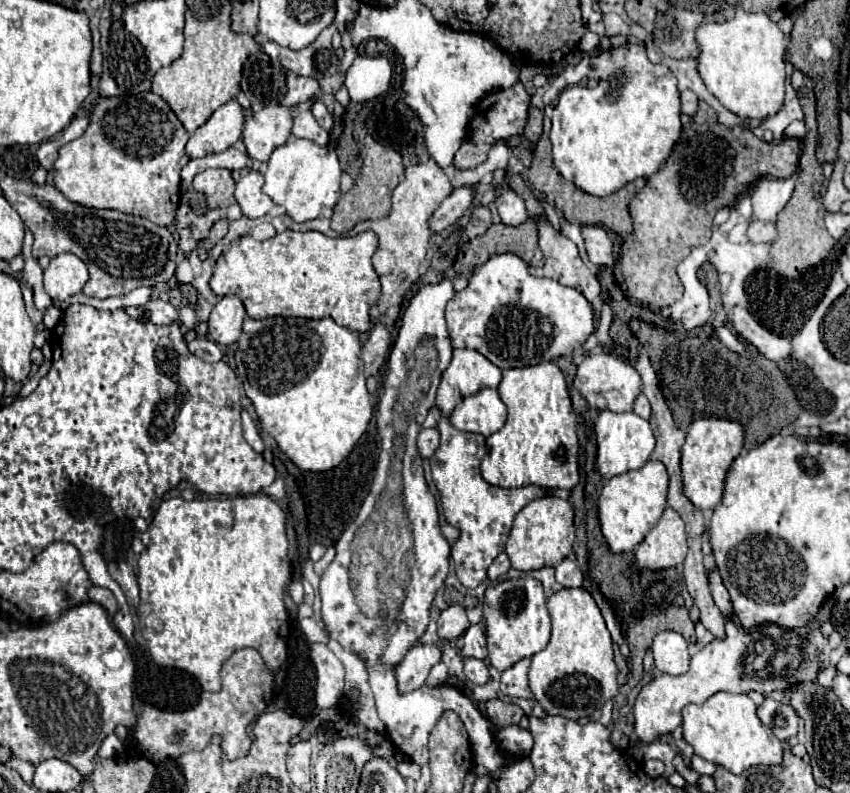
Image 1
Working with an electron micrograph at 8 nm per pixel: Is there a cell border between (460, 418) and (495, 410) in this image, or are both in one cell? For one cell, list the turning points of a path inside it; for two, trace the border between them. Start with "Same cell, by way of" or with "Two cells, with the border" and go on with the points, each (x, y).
Same cell, by way of (480, 398)

